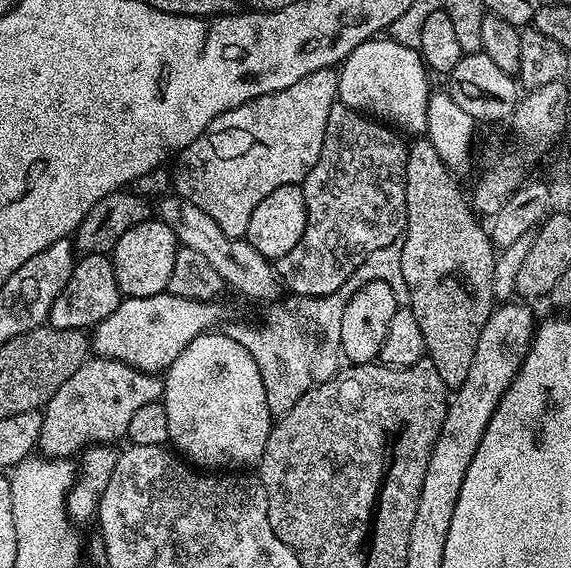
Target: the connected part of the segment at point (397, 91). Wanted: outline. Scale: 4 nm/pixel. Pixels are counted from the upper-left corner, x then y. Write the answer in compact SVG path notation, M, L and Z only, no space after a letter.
M386 37L364 41L348 53L338 71L337 102L407 136L421 136L426 129L428 101L432 94L428 68L415 48L404 45L397 38L382 38Z

